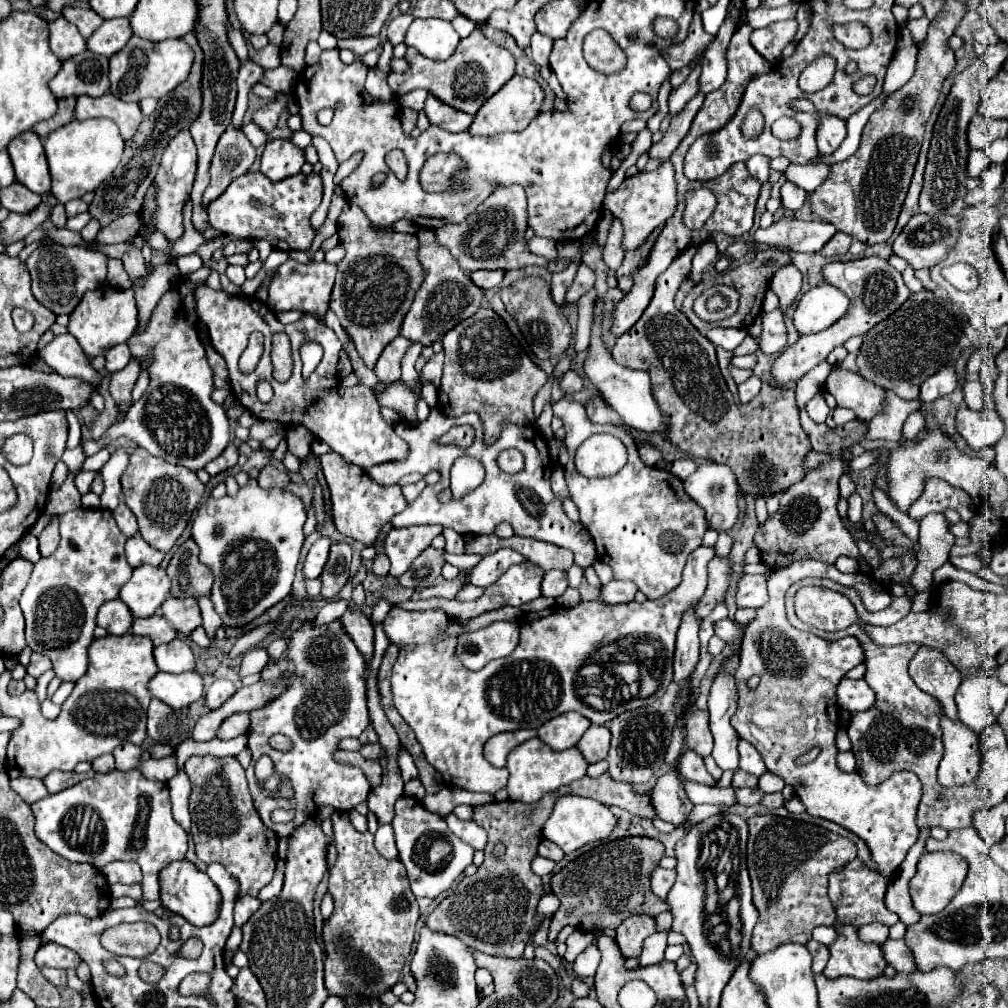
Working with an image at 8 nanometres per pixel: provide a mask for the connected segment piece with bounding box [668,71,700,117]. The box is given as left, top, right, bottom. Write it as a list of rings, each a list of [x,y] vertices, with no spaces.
[[[694,71],[678,89],[672,89],[672,93],[670,93],[670,99],[668,99],[668,105],[670,105],[670,117],[672,115],[678,115],[682,109],[684,109],[684,105],[698,93],[698,71]]]

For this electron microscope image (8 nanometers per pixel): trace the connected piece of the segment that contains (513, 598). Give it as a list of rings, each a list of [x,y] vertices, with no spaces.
[[[526,561],[526,563],[522,563],[522,565],[512,565],[512,567],[502,575],[502,579],[496,581],[494,585],[490,585],[490,587],[484,591],[484,595],[482,595],[480,599],[476,599],[476,601],[459,602],[456,599],[433,597],[418,601],[407,600],[398,603],[397,605],[405,610],[416,611],[440,608],[446,611],[449,615],[468,620],[470,617],[474,617],[474,615],[484,613],[484,611],[492,611],[492,609],[498,609],[498,607],[504,607],[504,605],[520,607],[520,605],[524,605],[524,603],[536,599],[536,597],[540,595],[540,581],[542,581],[542,575],[544,575],[544,571],[542,571],[538,565]]]

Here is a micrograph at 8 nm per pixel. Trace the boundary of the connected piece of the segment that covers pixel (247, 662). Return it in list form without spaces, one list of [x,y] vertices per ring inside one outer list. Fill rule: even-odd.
[[[256,647],[252,651],[248,651],[241,662],[240,676],[241,678],[259,673],[264,667],[264,663],[268,661],[268,653],[264,647]]]

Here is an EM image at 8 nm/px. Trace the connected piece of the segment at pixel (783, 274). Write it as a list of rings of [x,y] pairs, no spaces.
[[[792,263],[780,267],[774,273],[774,277],[770,281],[770,289],[780,297],[782,311],[786,311],[786,307],[796,299],[796,295],[800,291],[800,283],[802,283],[802,273]]]

